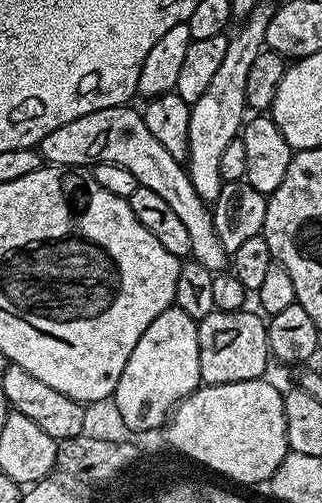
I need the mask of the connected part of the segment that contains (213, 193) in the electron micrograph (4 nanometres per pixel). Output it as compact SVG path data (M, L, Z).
M245 25L237 34L232 34L227 43L227 55L223 55L223 63L215 70L211 84L203 96L191 106L189 114L189 160L187 168L193 184L194 194L208 203L213 203L220 195L222 179L219 175L219 163L227 143L238 140L247 117L247 74L251 72L251 63L255 63L255 55L265 49L265 26Z

